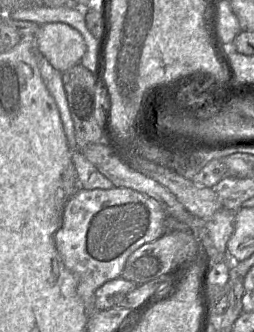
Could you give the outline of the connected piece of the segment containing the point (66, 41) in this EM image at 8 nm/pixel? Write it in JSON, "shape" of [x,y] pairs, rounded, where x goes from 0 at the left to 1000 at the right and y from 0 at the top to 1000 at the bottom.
{"shape":[[[185,69],[146,93],[154,157],[228,214],[256,217],[315,190],[343,154],[327,108],[260,69]]]}

